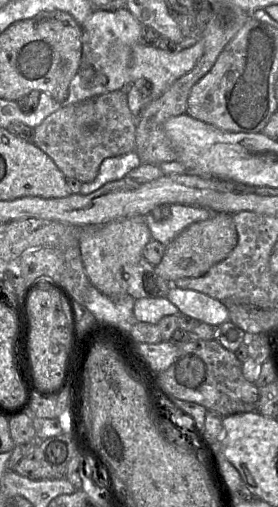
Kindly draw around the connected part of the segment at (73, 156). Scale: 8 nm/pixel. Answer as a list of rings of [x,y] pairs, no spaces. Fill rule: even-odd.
[[[119,89],[93,99],[94,120],[81,125],[77,120],[77,104],[59,108],[34,128],[33,143],[45,152],[66,178],[75,178],[82,183],[92,182],[99,173],[102,161],[135,150],[136,122],[129,109],[127,92]]]

